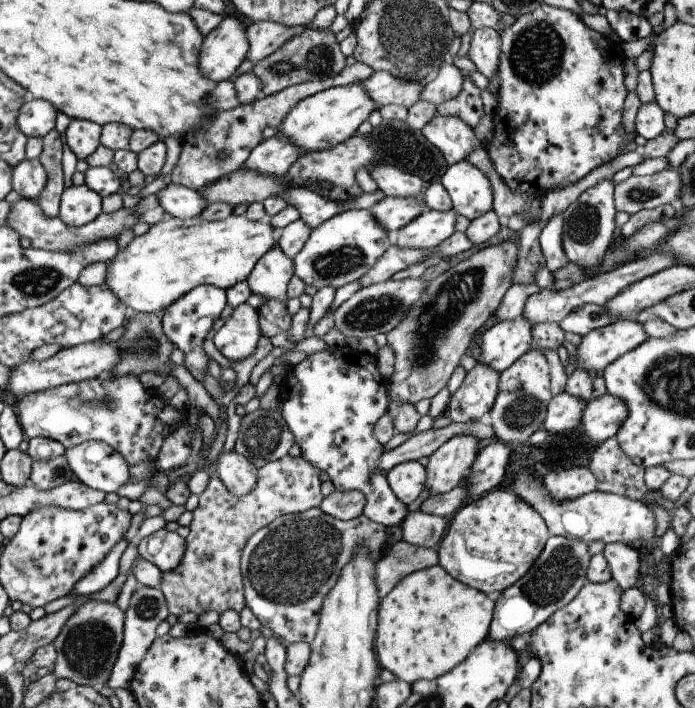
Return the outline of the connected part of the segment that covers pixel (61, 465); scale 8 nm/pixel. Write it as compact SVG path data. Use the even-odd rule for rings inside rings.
M63 455L48 461L31 461L29 480L39 489L47 490L55 488L76 476L67 466Z

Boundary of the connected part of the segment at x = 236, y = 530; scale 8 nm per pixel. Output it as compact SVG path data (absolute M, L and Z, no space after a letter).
M201 414L198 418L198 424L202 429L202 441L197 457L203 457L202 469L208 474L208 482L205 489L199 495L197 507L192 510L192 519L188 525L189 533L184 538L186 549L179 561L179 564L170 571L161 573L161 582L157 586L164 596L166 607L170 614L179 617L188 612L202 613L208 610L215 610L219 615L226 610L243 610L245 599L243 594L242 576L240 573L240 554L245 546L247 539L260 528L273 522L275 518L281 515L291 513L300 513L310 508L317 507L323 500L319 491L320 480L318 470L311 466L301 457L282 456L279 460L268 462L261 468L258 468L256 474L255 486L242 497L233 496L220 481L216 474L216 462L207 459L209 442L214 439L214 427L211 418Z

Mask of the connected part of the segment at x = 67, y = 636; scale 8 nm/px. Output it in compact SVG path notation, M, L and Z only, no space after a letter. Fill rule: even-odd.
M87 601L79 604L51 642L56 652L52 675L56 679L69 679L75 685L93 687L98 691L106 683L115 662L121 644L123 623L124 611L115 603Z

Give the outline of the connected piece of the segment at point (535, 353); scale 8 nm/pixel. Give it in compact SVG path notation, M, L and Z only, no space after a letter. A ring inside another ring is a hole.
M537 349L528 350L499 373L498 391L486 416L493 429L493 440L501 443L527 440L535 430L543 428L550 398L549 366L545 356Z

